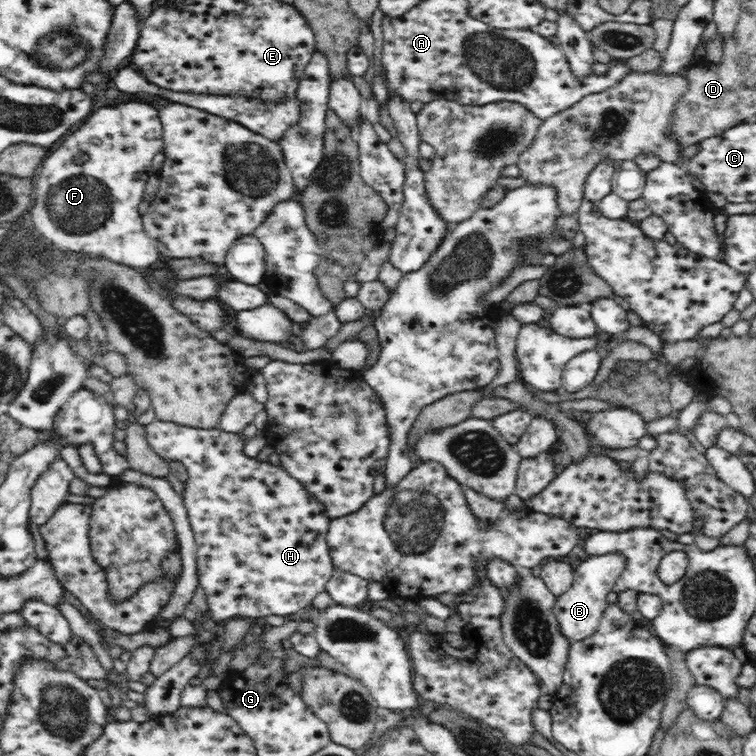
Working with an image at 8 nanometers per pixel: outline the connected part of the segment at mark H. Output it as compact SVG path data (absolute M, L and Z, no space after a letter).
M153 418L145 425L145 431L154 453L168 464L177 461L186 468L189 479L180 496L194 531L199 586L206 595L213 626L232 616L262 618L276 614L287 617L310 606L314 597L325 592L326 584L336 570L329 553L329 543L326 542L332 520L326 504L310 495L302 483L284 469L272 464L264 466L257 459L246 456L243 433L226 432L218 427L195 429Z

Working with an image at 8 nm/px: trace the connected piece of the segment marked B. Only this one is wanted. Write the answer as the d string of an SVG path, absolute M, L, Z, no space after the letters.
M602 554L589 557L574 569L572 587L555 600L554 614L559 622L559 629L566 640L588 640L596 632L600 619L608 606L608 594L620 580L625 569L626 559L621 554Z

